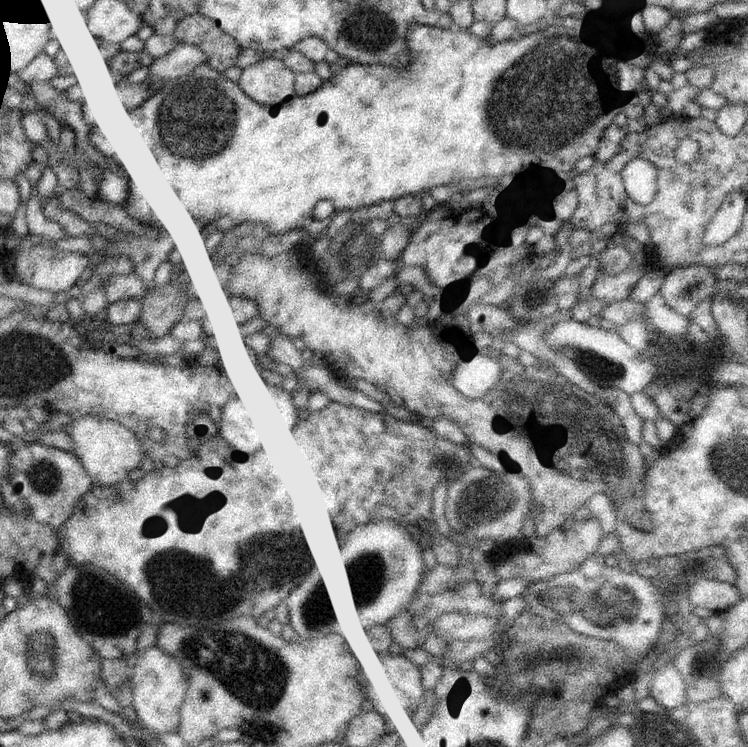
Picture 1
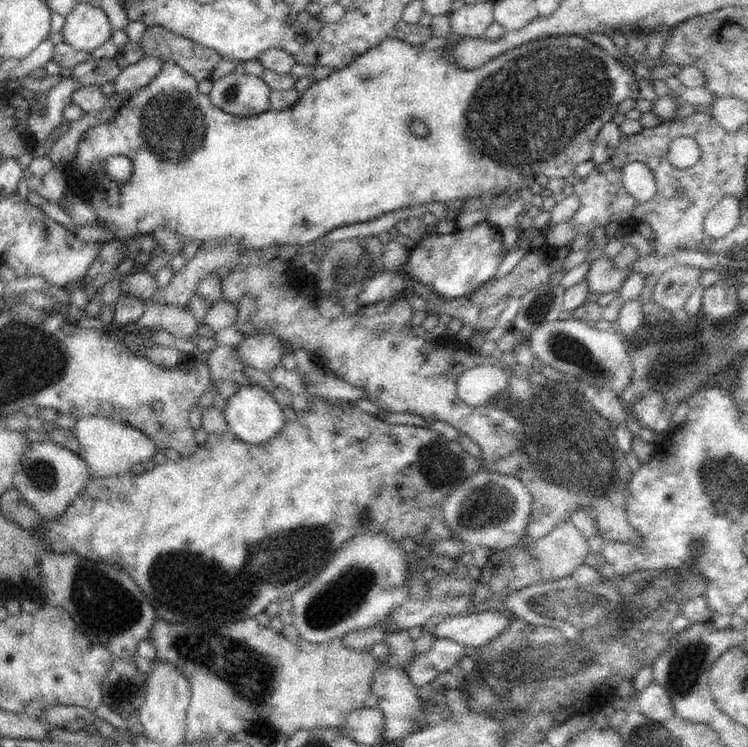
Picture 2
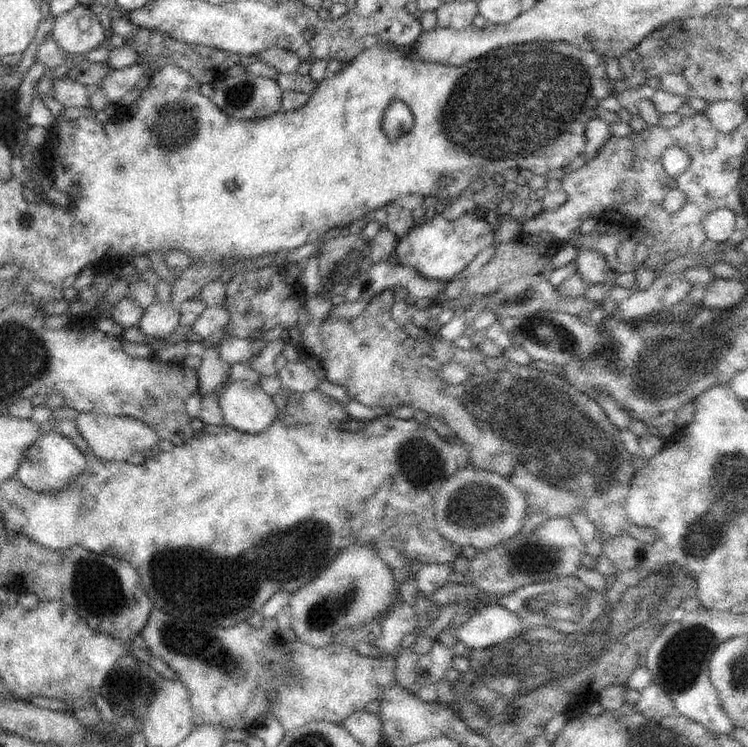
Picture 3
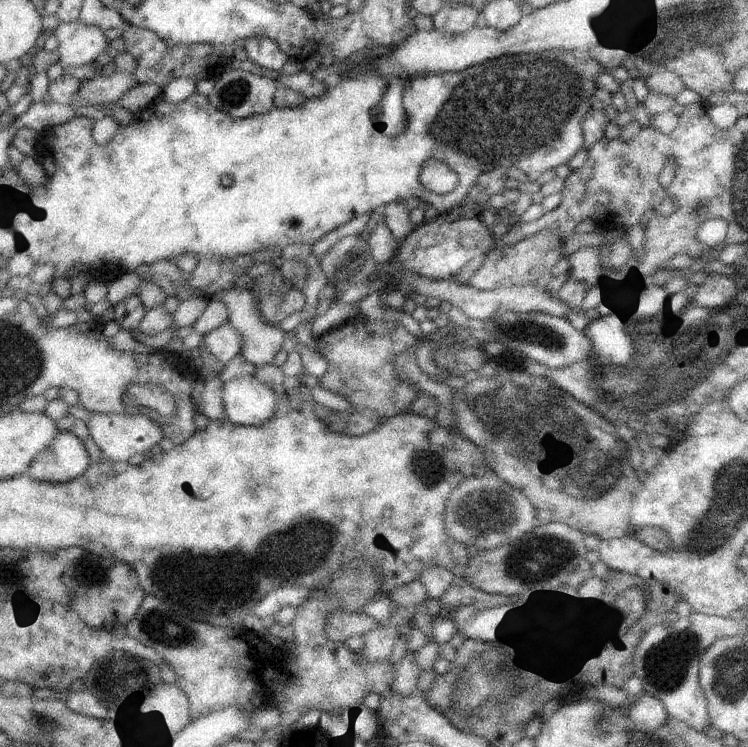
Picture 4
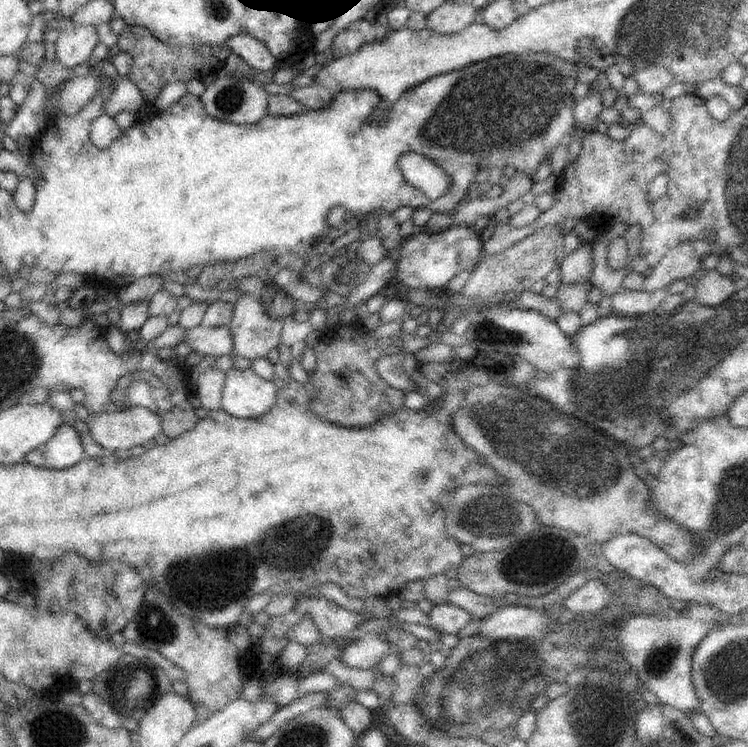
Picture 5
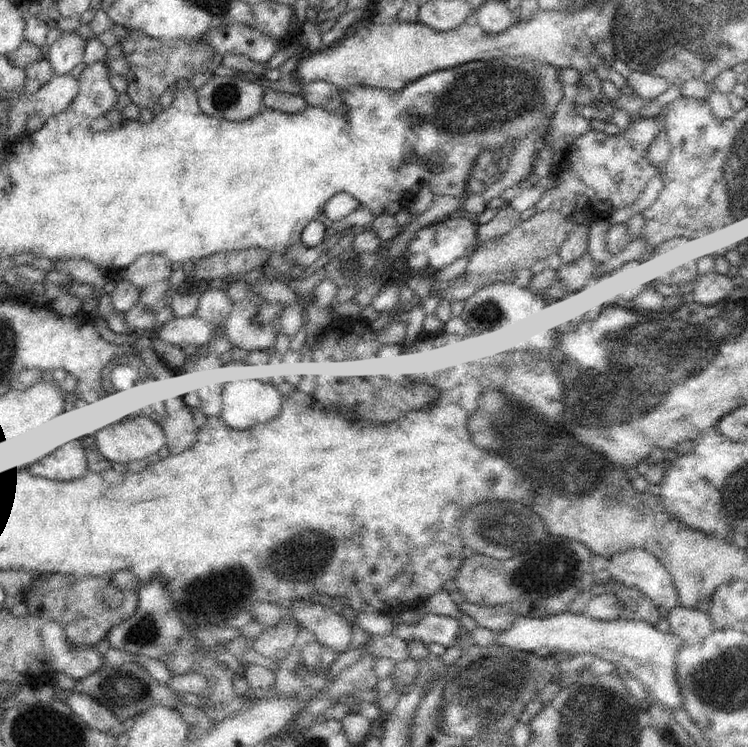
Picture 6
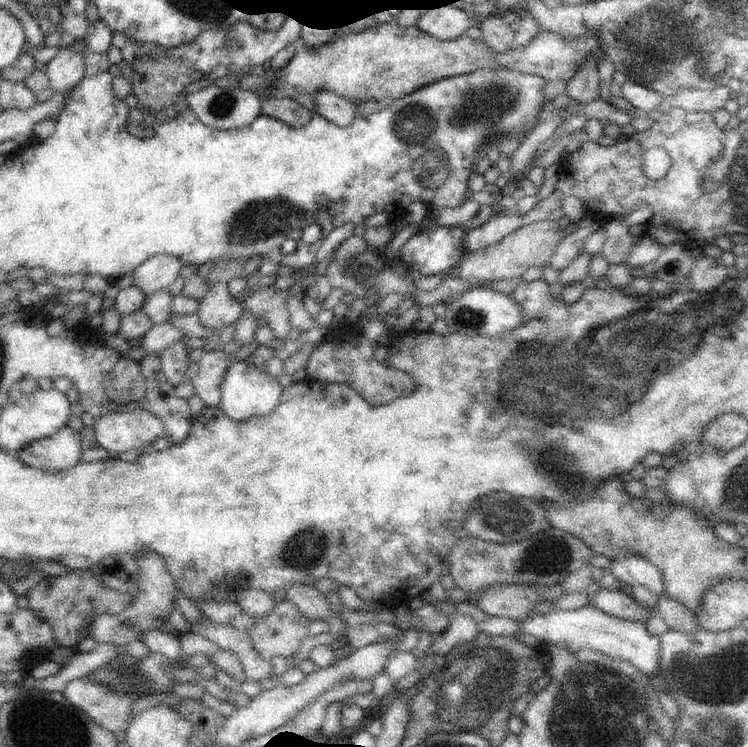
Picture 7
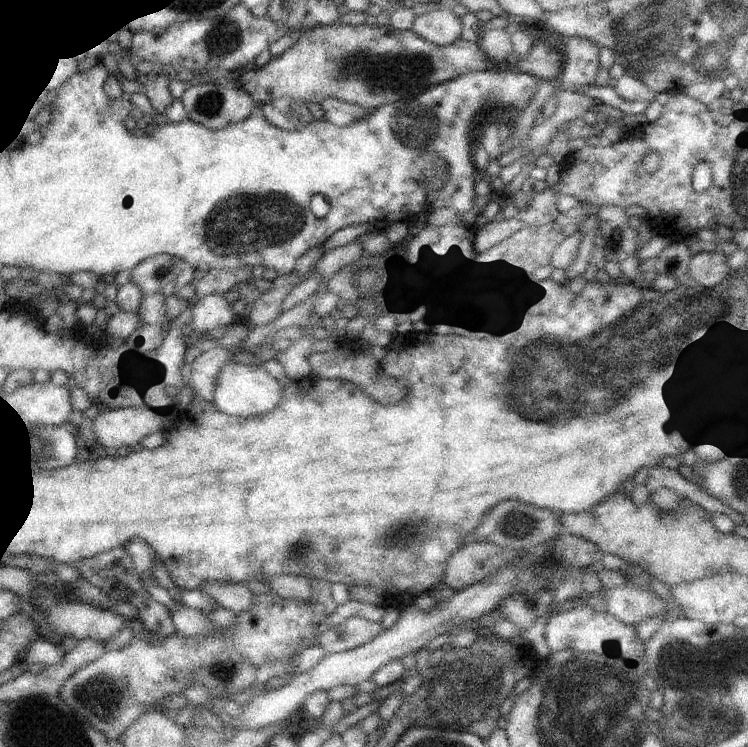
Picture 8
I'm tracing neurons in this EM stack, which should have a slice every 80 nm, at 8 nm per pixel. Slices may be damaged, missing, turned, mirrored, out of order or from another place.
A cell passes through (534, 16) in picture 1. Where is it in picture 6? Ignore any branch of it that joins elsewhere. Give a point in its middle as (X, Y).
(494, 18)

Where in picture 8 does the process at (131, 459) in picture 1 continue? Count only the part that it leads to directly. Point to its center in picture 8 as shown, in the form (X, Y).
(115, 429)

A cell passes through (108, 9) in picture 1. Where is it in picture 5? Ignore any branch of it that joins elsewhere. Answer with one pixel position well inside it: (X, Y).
(75, 43)

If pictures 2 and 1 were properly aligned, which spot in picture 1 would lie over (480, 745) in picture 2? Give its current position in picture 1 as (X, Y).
(486, 741)

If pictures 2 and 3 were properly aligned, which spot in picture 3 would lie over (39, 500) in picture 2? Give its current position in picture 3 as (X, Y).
(40, 491)

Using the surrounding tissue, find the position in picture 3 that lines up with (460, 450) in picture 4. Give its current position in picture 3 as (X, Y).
(451, 445)

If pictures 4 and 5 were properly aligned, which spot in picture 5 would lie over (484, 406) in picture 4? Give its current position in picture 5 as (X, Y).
(477, 412)

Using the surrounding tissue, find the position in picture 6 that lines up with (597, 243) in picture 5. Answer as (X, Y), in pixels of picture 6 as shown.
(598, 231)

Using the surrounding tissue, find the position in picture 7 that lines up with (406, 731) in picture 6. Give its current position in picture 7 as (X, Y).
(410, 719)

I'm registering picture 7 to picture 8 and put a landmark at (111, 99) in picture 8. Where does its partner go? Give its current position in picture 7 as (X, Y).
(115, 105)

